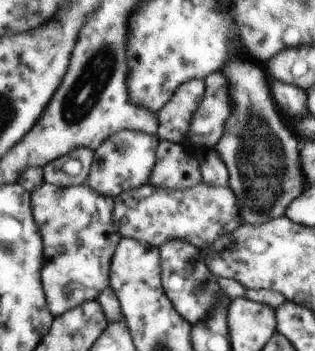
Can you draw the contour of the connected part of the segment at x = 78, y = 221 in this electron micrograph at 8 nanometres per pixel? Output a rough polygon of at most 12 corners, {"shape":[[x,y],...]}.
{"shape":[[87,184],[31,194],[56,317],[109,287],[116,199]]}

